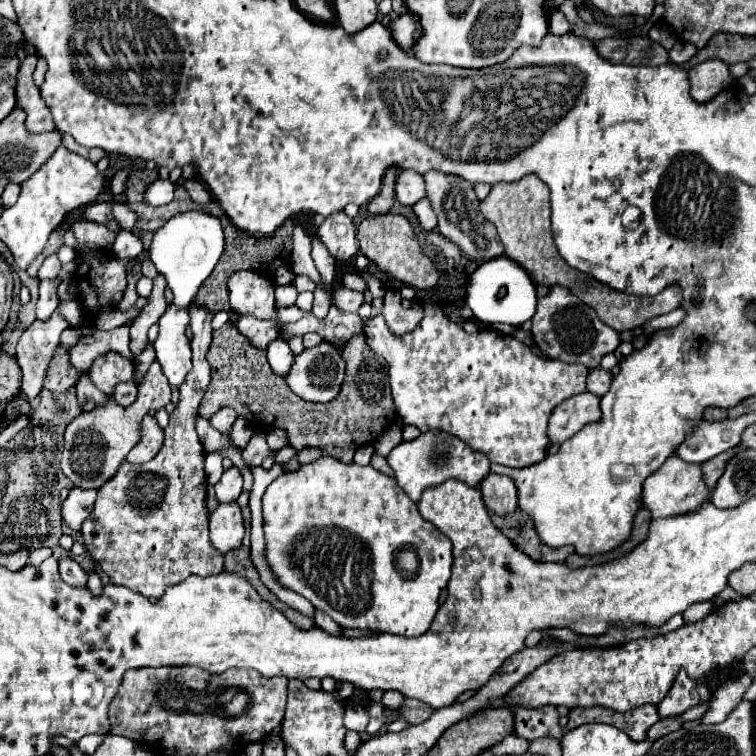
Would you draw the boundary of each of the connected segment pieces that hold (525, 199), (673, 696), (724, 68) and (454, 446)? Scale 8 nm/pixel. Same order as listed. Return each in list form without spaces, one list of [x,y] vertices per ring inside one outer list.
[[[526,175],[520,183],[496,183],[492,187],[488,199],[480,203],[480,211],[486,221],[494,223],[498,229],[500,241],[504,245],[506,257],[512,261],[520,263],[528,275],[534,279],[538,285],[562,285],[566,287],[572,295],[576,295],[582,303],[592,307],[598,317],[612,329],[626,331],[626,329],[636,329],[642,327],[648,319],[670,313],[672,309],[680,307],[682,301],[682,291],[678,285],[672,285],[658,293],[656,297],[636,297],[636,295],[626,295],[610,289],[608,285],[602,285],[588,275],[572,269],[558,253],[554,239],[552,239],[552,229],[550,229],[550,207],[548,207],[548,187],[536,179],[536,175]]]
[[[680,671],[676,675],[668,695],[658,705],[658,713],[660,713],[660,717],[682,715],[690,707],[706,703],[708,697],[710,697],[710,689],[706,683],[696,683],[686,675],[686,671]]]
[[[708,59],[690,69],[690,95],[694,101],[708,101],[720,91],[736,83],[736,77],[730,73],[730,65],[720,59]]]
[[[420,435],[416,441],[400,443],[386,457],[388,465],[396,473],[398,487],[412,499],[418,501],[420,493],[428,487],[436,487],[446,479],[462,479],[472,487],[478,487],[480,481],[490,473],[490,461],[480,453],[468,451],[460,439],[448,439],[448,435]]]

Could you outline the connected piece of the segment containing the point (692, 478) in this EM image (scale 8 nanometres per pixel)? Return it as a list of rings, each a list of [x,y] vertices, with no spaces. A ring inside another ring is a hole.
[[[678,455],[668,457],[666,463],[656,473],[652,473],[652,477],[644,481],[644,489],[642,489],[642,501],[650,509],[652,519],[676,517],[676,515],[698,511],[706,501],[710,501],[710,495],[712,491],[706,487],[702,479],[700,465],[686,463]]]

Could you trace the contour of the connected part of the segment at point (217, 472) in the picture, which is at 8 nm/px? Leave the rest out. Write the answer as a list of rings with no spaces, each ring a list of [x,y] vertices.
[[[209,453],[205,459],[205,473],[207,476],[208,485],[214,486],[222,476],[223,469],[223,457],[218,453]]]

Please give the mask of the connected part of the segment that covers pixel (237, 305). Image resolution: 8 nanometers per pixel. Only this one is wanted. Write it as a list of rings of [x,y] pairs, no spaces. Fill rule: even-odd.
[[[236,271],[228,279],[230,307],[238,315],[252,315],[258,319],[276,321],[274,285],[258,271]]]

